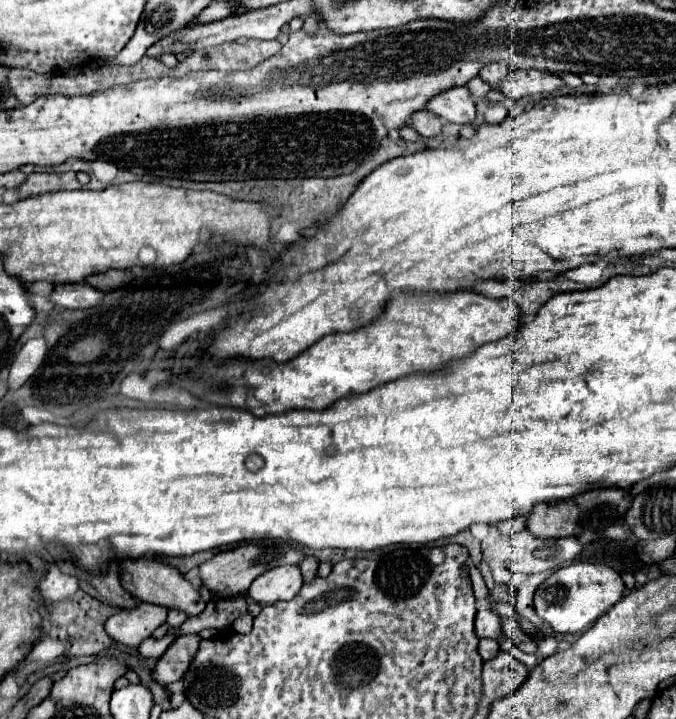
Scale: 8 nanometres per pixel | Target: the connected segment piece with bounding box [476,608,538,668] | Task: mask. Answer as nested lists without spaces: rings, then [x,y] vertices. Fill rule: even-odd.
[[[480,608],[478,610],[478,614],[476,614],[476,634],[478,634],[478,638],[496,640],[502,650],[510,652],[516,660],[520,660],[522,664],[526,664],[530,668],[534,668],[538,664],[538,660],[534,660],[534,656],[528,656],[528,654],[520,652],[510,640],[506,640],[504,632],[502,632],[502,618],[492,608]]]

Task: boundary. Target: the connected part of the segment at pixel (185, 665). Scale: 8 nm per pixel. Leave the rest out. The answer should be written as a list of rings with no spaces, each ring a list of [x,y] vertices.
[[[188,634],[188,636],[178,636],[170,646],[168,652],[158,660],[154,668],[154,680],[160,682],[162,686],[168,686],[172,682],[178,682],[184,678],[184,674],[190,668],[190,662],[194,660],[198,646],[202,638],[198,634]]]

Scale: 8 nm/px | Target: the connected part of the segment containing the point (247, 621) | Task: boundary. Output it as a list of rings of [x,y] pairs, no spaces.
[[[248,612],[240,614],[234,622],[232,622],[232,630],[238,634],[248,634],[252,630],[252,616]]]

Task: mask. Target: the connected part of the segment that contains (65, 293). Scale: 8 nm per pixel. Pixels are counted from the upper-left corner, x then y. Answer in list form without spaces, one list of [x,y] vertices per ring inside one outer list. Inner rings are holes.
[[[82,282],[82,284],[60,284],[54,286],[52,302],[62,308],[92,308],[100,304],[104,298],[104,292]]]

